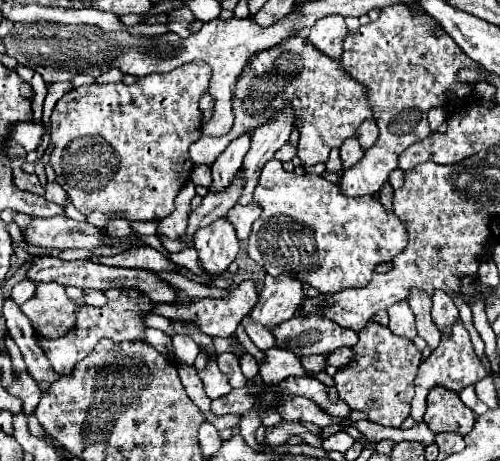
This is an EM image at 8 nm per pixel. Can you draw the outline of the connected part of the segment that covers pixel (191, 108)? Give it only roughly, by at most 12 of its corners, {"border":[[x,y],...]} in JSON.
{"border":[[210,66],[90,84],[50,164],[86,216],[162,220],[190,180]]}

